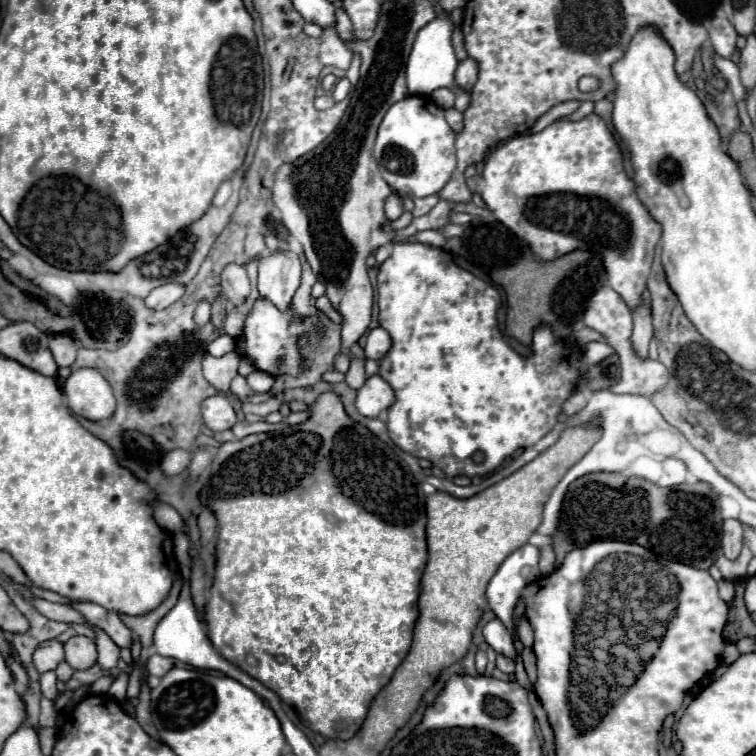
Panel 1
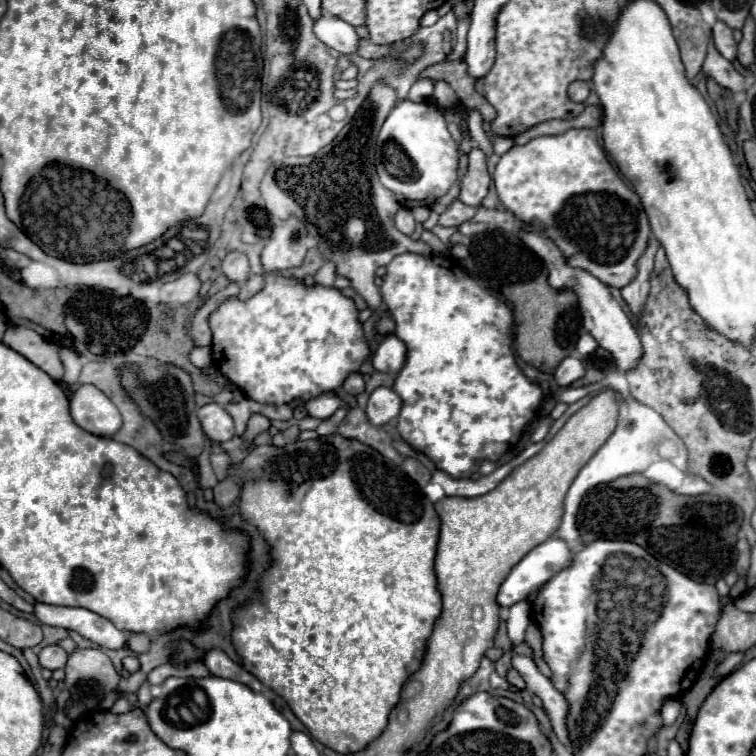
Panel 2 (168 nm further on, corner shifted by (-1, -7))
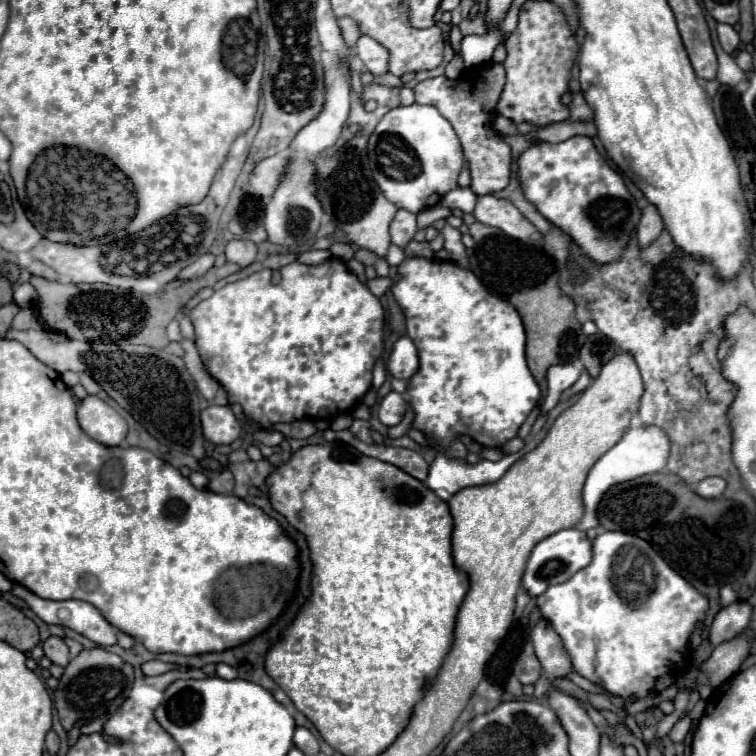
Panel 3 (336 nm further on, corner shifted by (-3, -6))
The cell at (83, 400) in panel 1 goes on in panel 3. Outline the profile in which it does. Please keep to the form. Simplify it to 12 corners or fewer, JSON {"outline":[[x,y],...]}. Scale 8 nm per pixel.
{"outline":[[95,395],[79,403],[81,429],[97,443],[117,447],[125,419]]}

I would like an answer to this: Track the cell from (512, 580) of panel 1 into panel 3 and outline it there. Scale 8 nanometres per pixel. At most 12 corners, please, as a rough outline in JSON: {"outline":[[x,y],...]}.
{"outline":[[561,529],[535,545],[523,589],[539,597],[591,563],[591,541]]}

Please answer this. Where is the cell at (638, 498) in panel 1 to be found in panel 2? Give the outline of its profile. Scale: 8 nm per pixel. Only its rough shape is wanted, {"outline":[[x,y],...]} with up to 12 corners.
{"outline":[[641,474],[591,488],[583,544],[629,540],[715,584],[741,508]]}

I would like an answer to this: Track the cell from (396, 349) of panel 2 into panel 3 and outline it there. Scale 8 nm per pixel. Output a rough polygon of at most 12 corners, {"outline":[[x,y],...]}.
{"outline":[[401,337],[387,361],[393,377],[409,381],[419,369],[413,341]]}

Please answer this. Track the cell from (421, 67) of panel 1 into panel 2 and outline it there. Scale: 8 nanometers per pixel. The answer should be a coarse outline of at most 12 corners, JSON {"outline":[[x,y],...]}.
{"outline":[[417,78],[409,90],[409,100],[429,102],[435,82]]}

